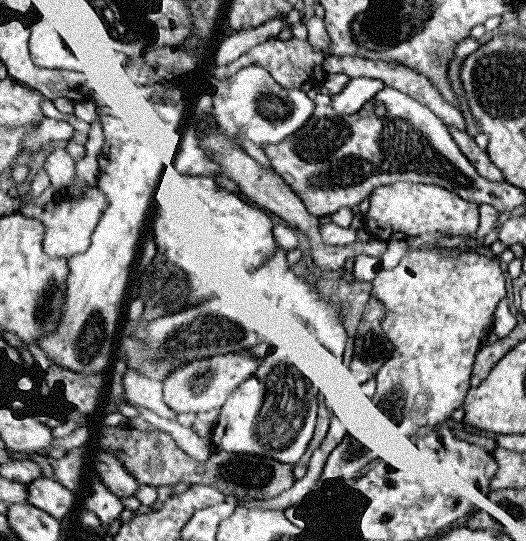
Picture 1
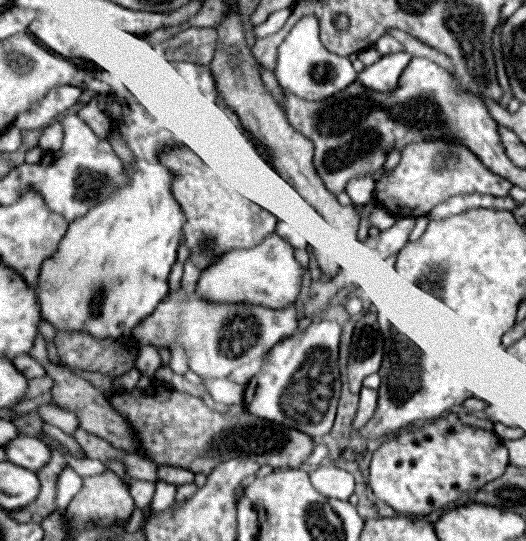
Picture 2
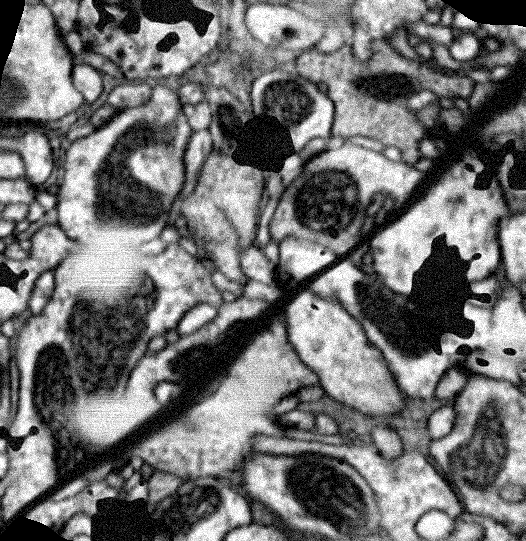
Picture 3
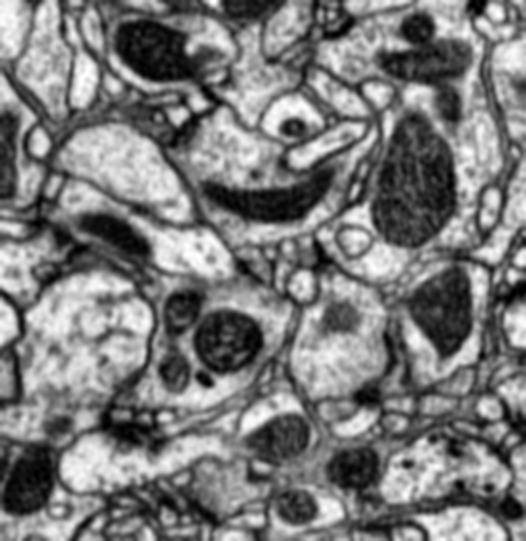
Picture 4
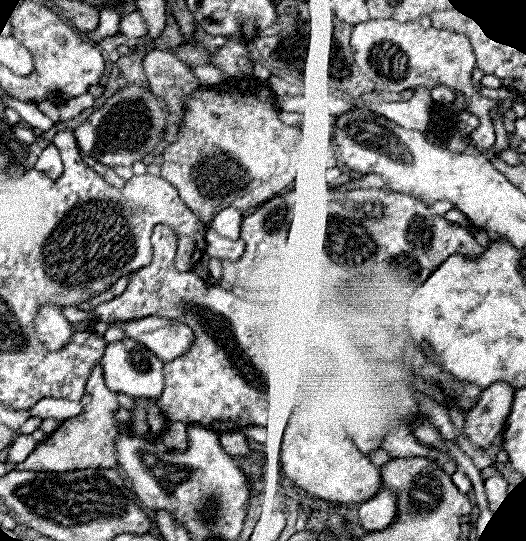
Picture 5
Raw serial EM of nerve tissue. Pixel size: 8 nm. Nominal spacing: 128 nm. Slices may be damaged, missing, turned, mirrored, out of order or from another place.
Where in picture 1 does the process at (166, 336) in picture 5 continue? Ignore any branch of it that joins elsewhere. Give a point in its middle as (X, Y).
(361, 90)

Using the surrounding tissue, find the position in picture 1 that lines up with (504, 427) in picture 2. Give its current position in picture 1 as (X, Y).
(502, 435)

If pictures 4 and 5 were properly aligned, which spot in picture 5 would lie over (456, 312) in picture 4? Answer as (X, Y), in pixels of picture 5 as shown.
(123, 119)

